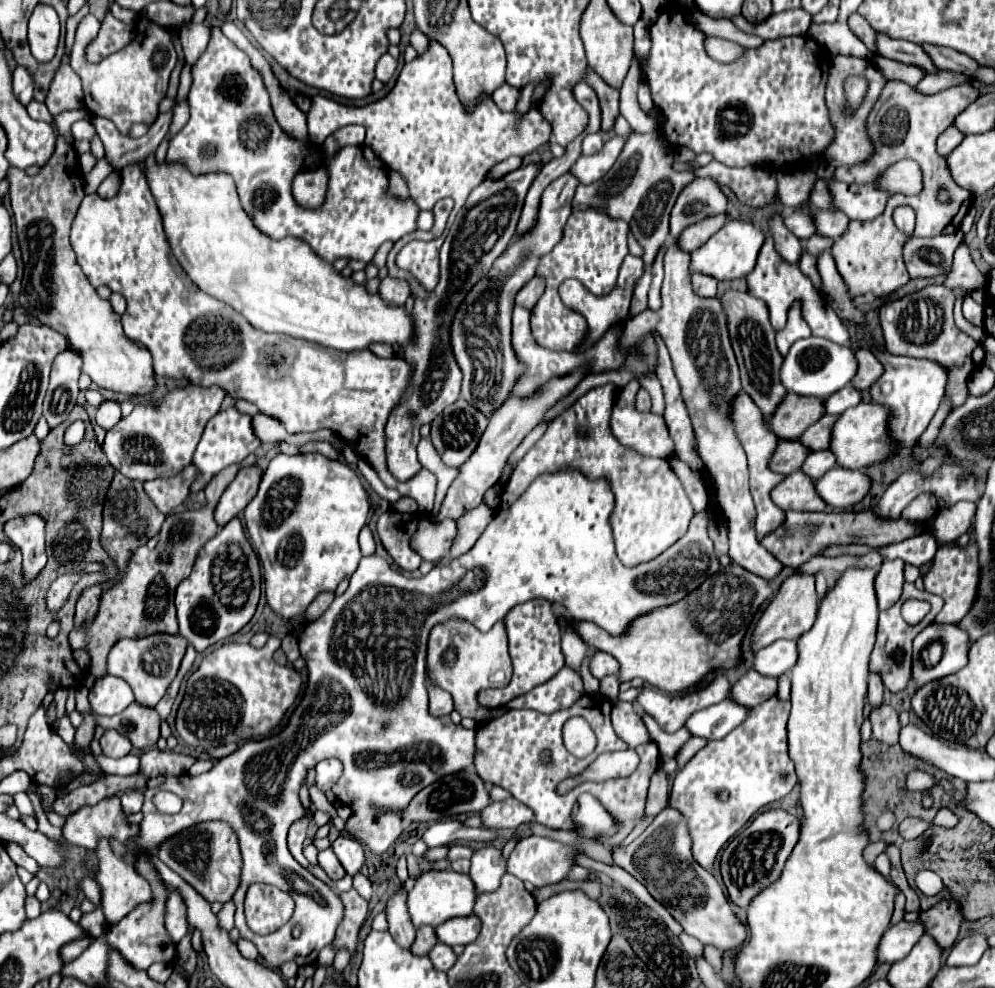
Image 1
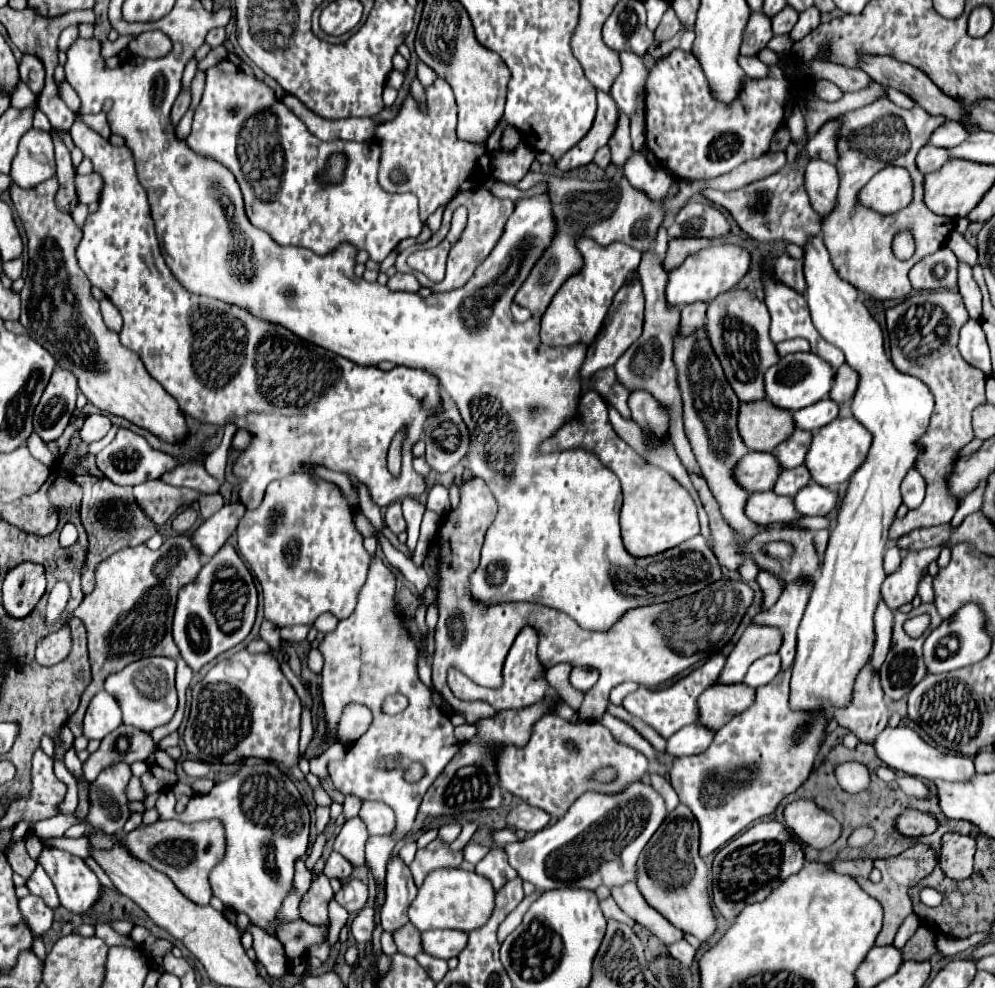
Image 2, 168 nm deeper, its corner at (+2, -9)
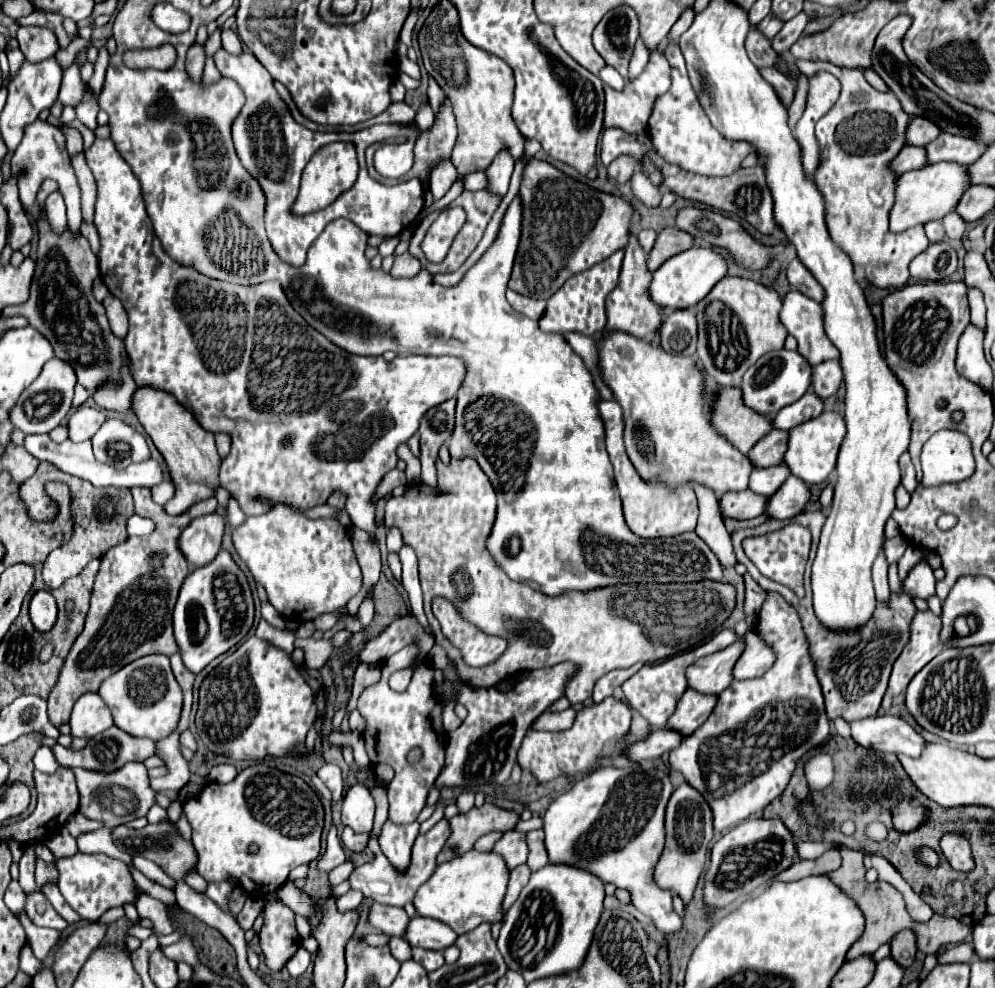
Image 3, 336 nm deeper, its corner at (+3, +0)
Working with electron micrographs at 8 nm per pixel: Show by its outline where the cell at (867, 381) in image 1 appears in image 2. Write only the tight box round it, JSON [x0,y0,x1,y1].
[830,364,856,404]

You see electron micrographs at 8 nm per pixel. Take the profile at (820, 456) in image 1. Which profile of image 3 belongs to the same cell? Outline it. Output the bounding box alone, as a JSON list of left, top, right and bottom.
[749,465,791,497]

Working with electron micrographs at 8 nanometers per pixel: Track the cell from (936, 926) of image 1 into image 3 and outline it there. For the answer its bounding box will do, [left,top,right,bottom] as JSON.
[891,929,917,967]

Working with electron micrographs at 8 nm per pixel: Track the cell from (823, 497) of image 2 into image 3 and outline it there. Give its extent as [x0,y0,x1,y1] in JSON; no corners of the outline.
[767,477,811,519]

